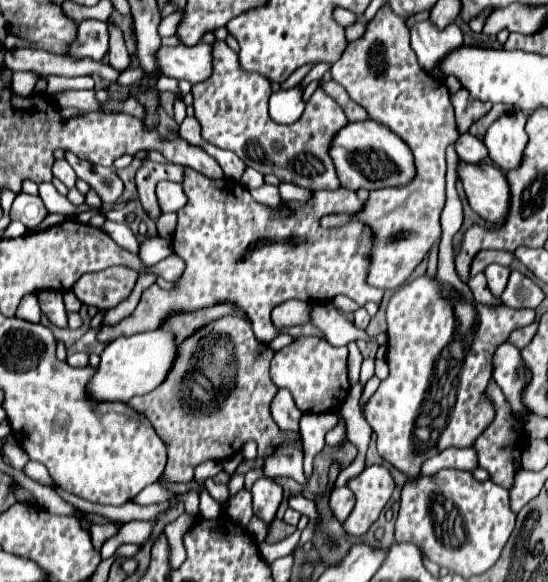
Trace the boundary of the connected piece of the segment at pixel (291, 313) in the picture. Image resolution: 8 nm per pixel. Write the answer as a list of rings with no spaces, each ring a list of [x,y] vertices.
[[[293,299],[279,303],[273,309],[275,311],[271,313],[271,321],[275,327],[291,327],[309,321],[309,303]]]

